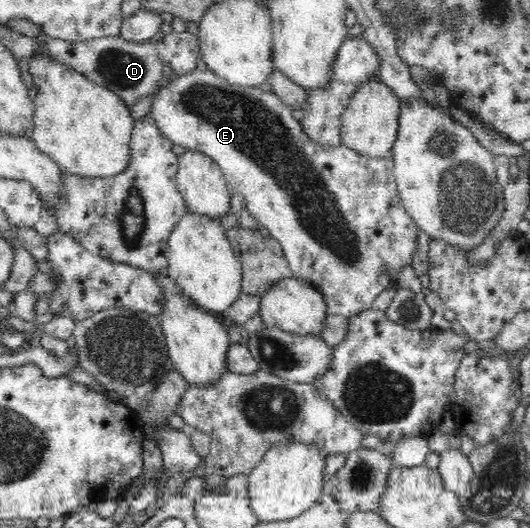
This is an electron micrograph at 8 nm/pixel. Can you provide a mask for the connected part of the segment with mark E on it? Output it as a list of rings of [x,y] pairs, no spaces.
[[[204,69],[193,70],[189,74],[177,75],[176,80],[160,89],[153,100],[150,112],[155,116],[155,123],[163,131],[163,135],[169,137],[173,144],[184,147],[186,150],[191,149],[206,154],[215,161],[215,165],[219,166],[219,169],[223,172],[230,191],[242,196],[248,213],[273,238],[281,243],[285,257],[287,257],[289,266],[293,270],[293,277],[309,281],[325,295],[328,315],[353,318],[370,310],[375,298],[383,290],[396,287],[395,280],[401,274],[401,270],[405,266],[412,266],[415,254],[419,252],[419,228],[403,206],[394,176],[394,159],[367,158],[343,144],[324,147],[322,143],[311,138],[311,135],[303,127],[303,123],[295,117],[294,111],[272,91],[264,92],[257,88],[235,86],[223,78],[217,77],[213,72]]]

